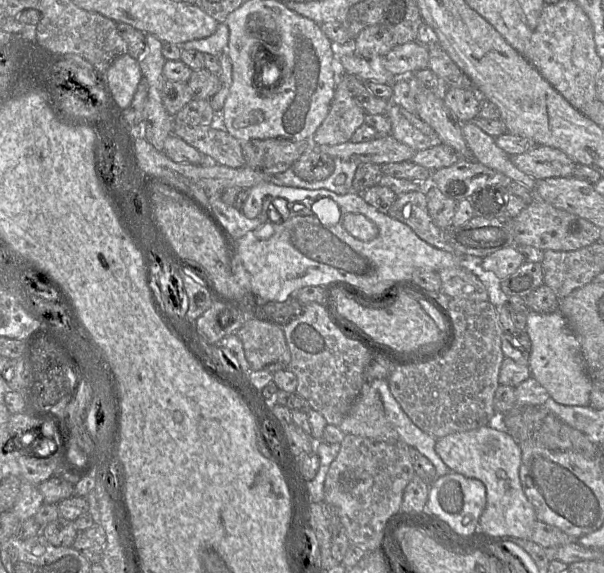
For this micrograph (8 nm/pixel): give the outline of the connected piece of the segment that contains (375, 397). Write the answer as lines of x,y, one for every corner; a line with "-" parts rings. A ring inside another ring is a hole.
364,382
339,429
346,434
384,442
399,442
400,436
388,421
378,392

